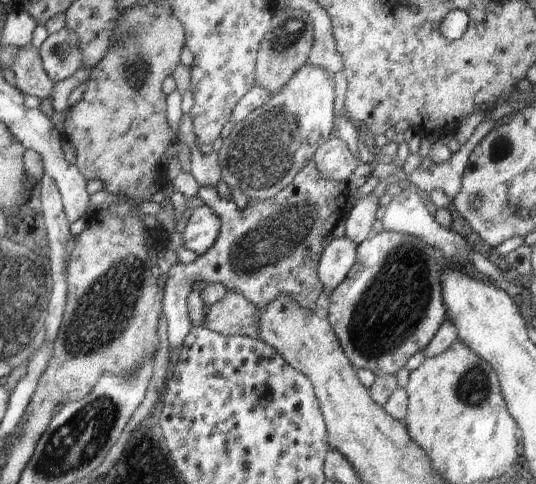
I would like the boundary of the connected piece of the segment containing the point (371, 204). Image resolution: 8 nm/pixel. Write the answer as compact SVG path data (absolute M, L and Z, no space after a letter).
M369 194L354 202L348 210L350 215L346 222L345 236L357 246L371 236L371 229L375 223L375 213L378 205L378 198Z

